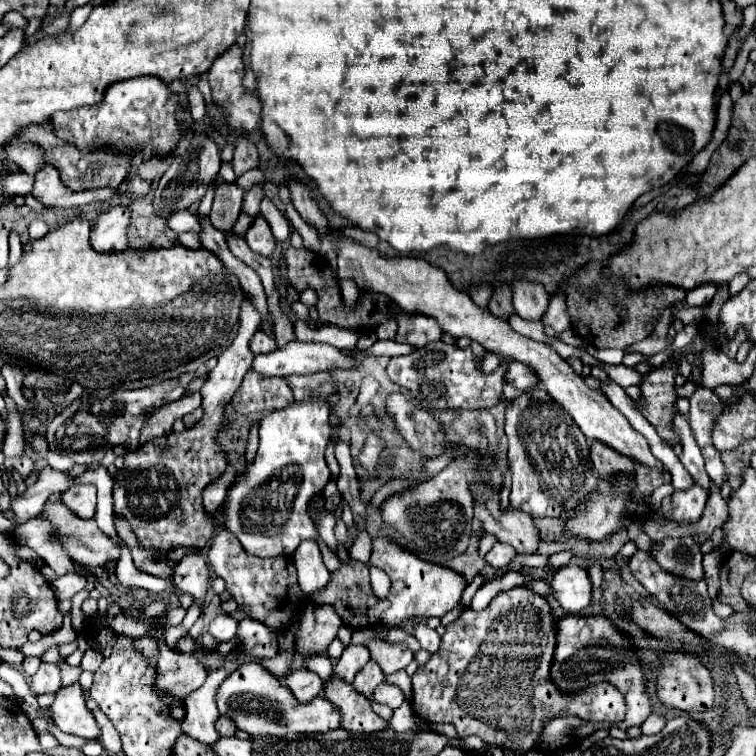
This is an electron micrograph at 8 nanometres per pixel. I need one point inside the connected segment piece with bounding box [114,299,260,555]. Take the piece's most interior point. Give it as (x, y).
(159, 491)

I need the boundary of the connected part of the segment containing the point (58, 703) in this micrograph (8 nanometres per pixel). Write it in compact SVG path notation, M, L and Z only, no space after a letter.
M80 683L62 687L56 693L56 701L52 705L52 721L64 733L78 735L84 739L100 737L100 725L96 723L92 711L86 707L86 699L80 689Z

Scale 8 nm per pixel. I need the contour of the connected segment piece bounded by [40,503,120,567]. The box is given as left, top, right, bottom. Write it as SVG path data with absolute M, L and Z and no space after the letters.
M46 503L40 517L52 521L64 551L70 557L74 557L74 561L78 561L80 565L84 565L84 567L88 567L88 565L90 567L104 567L108 561L118 561L118 557L120 557L118 541L114 541L112 537L102 533L94 519L82 519L76 513L72 513L68 507L64 507L62 503Z

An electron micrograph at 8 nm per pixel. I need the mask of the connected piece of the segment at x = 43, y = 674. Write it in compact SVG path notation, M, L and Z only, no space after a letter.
M40 663L40 669L30 679L30 689L40 693L56 693L60 689L60 669L50 663Z

